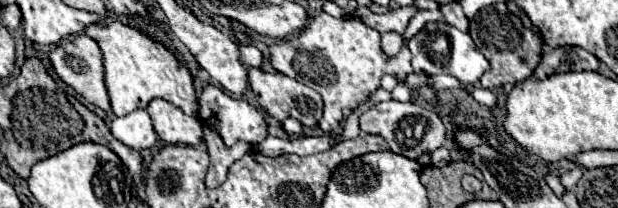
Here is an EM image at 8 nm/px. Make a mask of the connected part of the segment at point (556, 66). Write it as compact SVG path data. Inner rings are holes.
M563 46L563 48L555 48L543 54L539 66L533 72L533 78L539 80L555 72L571 72L571 70L577 70L577 72L579 70L599 70L599 64L601 62L587 50L579 46Z

